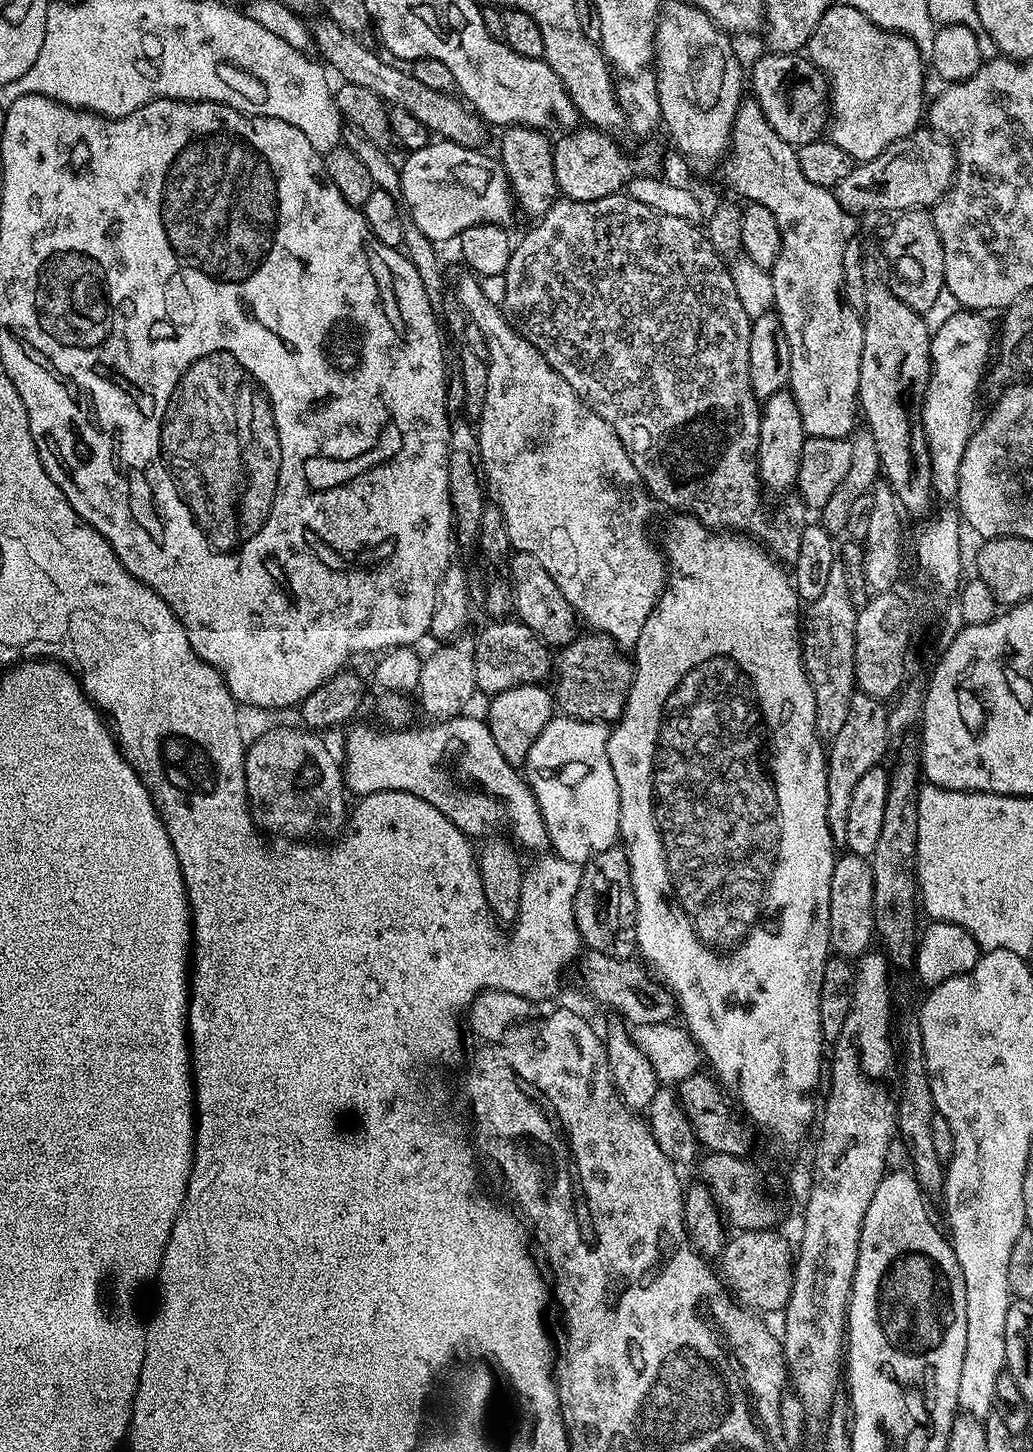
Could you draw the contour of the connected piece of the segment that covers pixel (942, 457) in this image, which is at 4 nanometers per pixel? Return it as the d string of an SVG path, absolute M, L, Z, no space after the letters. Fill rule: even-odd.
M956 310L940 324L940 329L932 332L932 377L928 379L928 389L922 405L924 437L928 440L928 453L932 459L932 487L935 495L951 501L958 486L958 470L962 454L968 440L972 437L974 423L972 415L976 412L976 391L980 388L980 379L984 376L984 363L988 360L988 351L994 348L994 324L988 321L985 313L975 310Z

